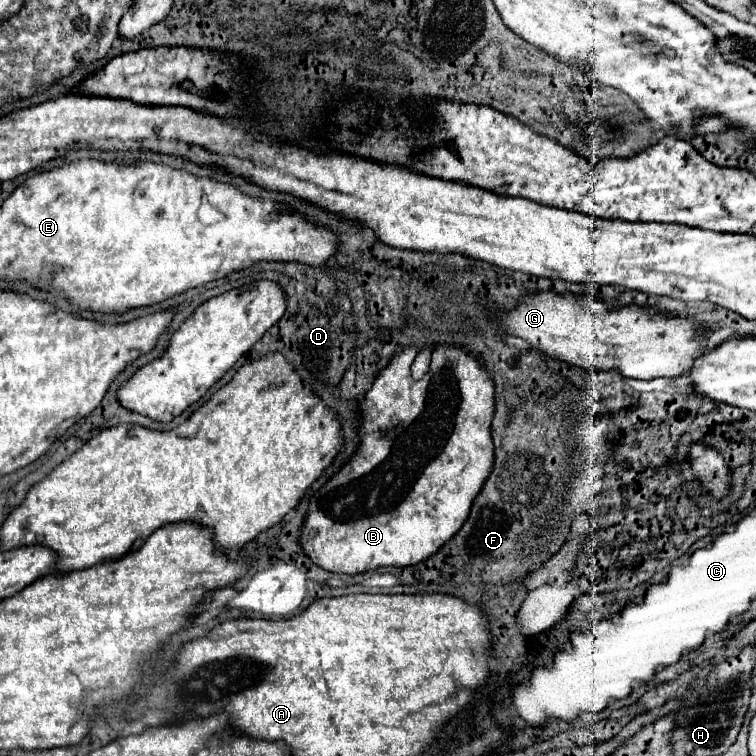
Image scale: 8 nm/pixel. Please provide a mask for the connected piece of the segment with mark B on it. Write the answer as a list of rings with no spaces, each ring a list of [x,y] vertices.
[[[448,346],[448,348],[436,348],[430,360],[430,370],[428,374],[414,382],[410,376],[410,364],[416,358],[416,348],[404,348],[400,354],[396,354],[390,362],[390,366],[386,370],[382,370],[378,374],[378,378],[374,380],[372,388],[366,392],[364,400],[360,402],[360,418],[362,418],[362,430],[360,430],[360,444],[358,450],[354,452],[354,456],[346,462],[346,466],[342,466],[332,478],[330,482],[326,482],[312,498],[308,504],[308,516],[302,524],[300,530],[300,546],[304,548],[304,552],[310,556],[310,560],[328,570],[328,572],[338,572],[338,574],[362,574],[368,570],[378,570],[378,568],[390,568],[390,566],[412,566],[418,564],[422,560],[428,560],[432,554],[436,554],[464,524],[464,520],[468,518],[470,506],[474,502],[474,498],[478,496],[484,480],[488,478],[488,474],[492,472],[492,464],[494,464],[494,448],[492,448],[492,438],[490,438],[490,422],[494,416],[494,400],[492,400],[492,380],[488,378],[488,374],[484,372],[484,368],[478,364],[476,358],[468,356],[464,350],[456,348],[456,346]]]

